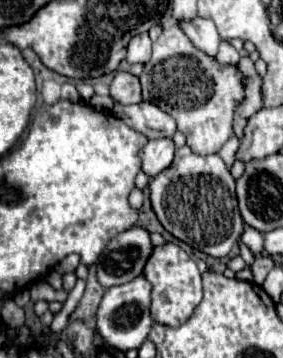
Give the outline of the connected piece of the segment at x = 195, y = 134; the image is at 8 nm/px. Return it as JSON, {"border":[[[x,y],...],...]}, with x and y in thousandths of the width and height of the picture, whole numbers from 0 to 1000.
{"border":[[[583,73],[541,117],[541,156],[491,212],[505,279],[562,296],[618,330],[625,363],[654,374],[689,430],[767,430],[823,374],[823,313],[859,279],[859,223],[830,184],[774,184],[760,162],[717,156],[625,73]]]}

